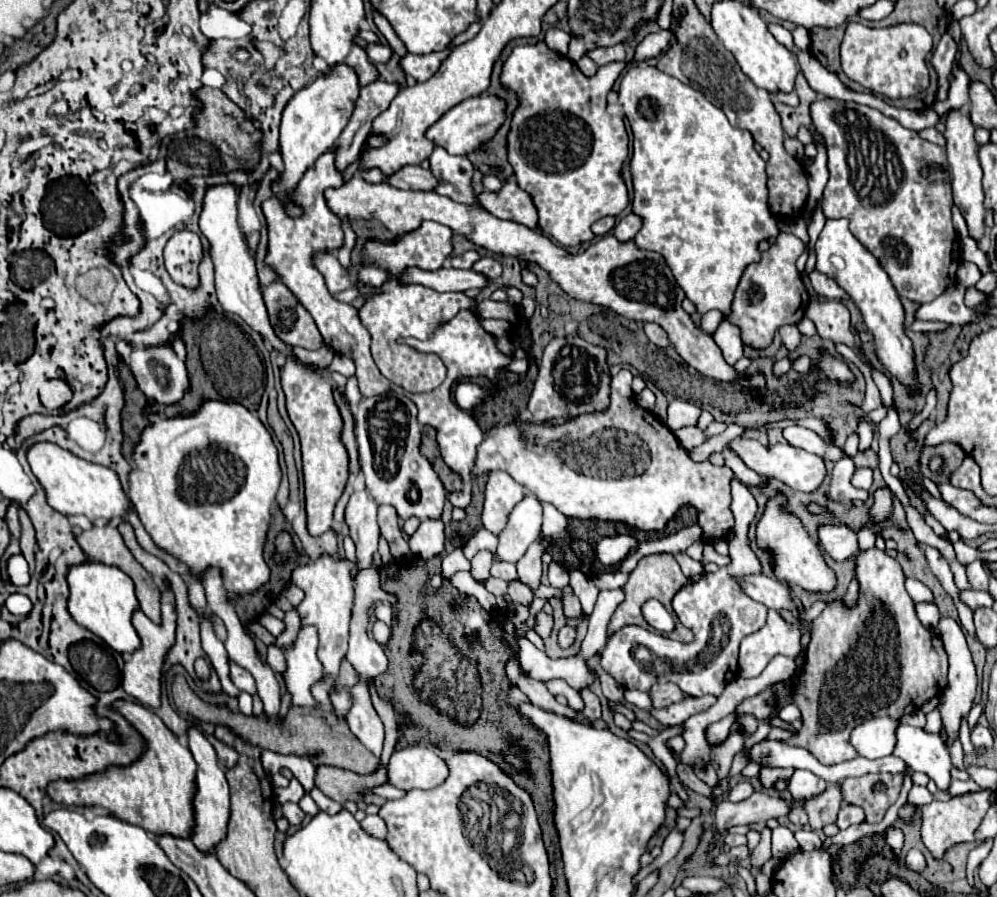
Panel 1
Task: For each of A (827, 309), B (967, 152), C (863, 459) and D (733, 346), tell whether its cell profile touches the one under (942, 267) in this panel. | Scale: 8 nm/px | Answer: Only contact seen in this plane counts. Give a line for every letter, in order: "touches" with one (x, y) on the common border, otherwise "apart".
A: apart
B: touches (951, 186)
C: apart
D: apart

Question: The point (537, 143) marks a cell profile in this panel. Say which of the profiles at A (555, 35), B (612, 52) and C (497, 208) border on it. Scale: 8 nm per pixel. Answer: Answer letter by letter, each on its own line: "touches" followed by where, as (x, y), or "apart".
A: touches (552, 49)
B: touches (610, 62)
C: touches (530, 199)

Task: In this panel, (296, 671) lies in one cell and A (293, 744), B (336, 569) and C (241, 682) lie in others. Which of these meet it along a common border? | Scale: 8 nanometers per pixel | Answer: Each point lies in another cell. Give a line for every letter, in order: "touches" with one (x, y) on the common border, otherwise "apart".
A: touches (304, 706)
B: touches (316, 652)
C: apart

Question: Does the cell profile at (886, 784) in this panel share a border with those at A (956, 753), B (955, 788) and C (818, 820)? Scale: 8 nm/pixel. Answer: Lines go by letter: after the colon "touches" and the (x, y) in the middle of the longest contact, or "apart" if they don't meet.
A: apart
B: apart
C: touches (841, 794)

